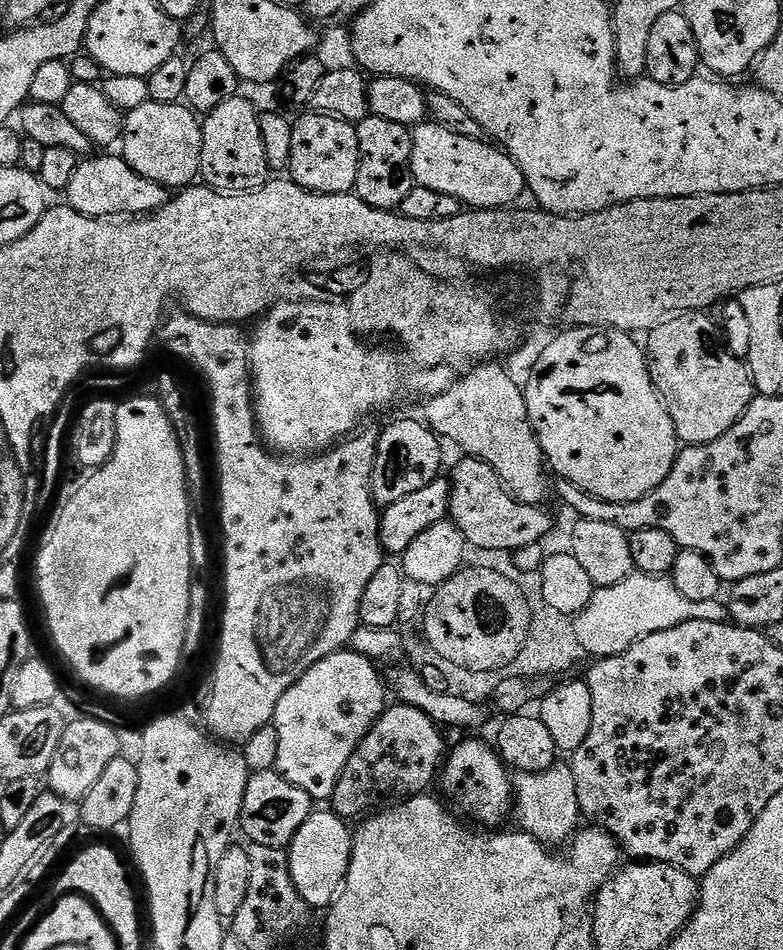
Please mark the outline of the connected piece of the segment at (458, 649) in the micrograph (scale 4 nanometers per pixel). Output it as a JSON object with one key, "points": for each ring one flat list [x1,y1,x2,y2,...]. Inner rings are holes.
{"points":[[465,567,432,593,432,600,422,617,424,636,429,644,427,647,447,662,454,662,455,666,465,667,466,670,499,673,499,668,504,668,507,664,515,665,520,658,530,630,533,611,533,605,511,575,503,576,492,568]]}

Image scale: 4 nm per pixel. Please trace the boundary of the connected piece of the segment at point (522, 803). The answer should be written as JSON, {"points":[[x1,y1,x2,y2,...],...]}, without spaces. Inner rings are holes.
{"points":[[558,762,547,772,517,775,514,780,514,816,515,812,520,819,519,827,541,844,560,846,571,841,582,824,578,790,571,767,567,763]]}

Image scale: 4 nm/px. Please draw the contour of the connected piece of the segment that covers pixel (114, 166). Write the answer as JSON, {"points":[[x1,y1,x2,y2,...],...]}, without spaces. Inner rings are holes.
{"points":[[96,155,81,159,78,170,74,170,74,178,66,189,67,207,78,210,78,214,83,216,89,216,95,220,106,220,112,217,139,218,156,212,168,203,169,189,138,174,124,161,123,155]]}

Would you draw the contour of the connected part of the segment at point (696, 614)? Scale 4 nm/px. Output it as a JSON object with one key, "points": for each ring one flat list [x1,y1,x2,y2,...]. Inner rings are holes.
{"points":[[649,576,646,583,648,593,641,604,640,584,636,578,595,589,589,604,574,616,578,642,588,656,603,658,622,654,632,644,639,642,642,632,649,636,662,630,670,630,674,626,682,626,691,620,723,624,729,619,728,609,719,599,690,602,690,598,685,598,671,579,662,576],[640,624,644,629,640,629]]}

